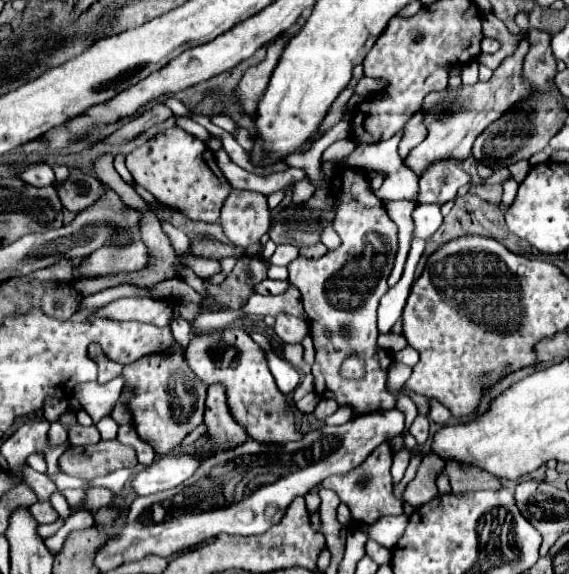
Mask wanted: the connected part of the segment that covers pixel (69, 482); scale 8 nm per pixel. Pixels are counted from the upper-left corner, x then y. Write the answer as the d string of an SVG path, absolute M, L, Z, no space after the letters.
M59 473L50 477L55 483L57 489L65 490L68 488L82 488L85 489L85 481L76 477L71 477L63 473Z

